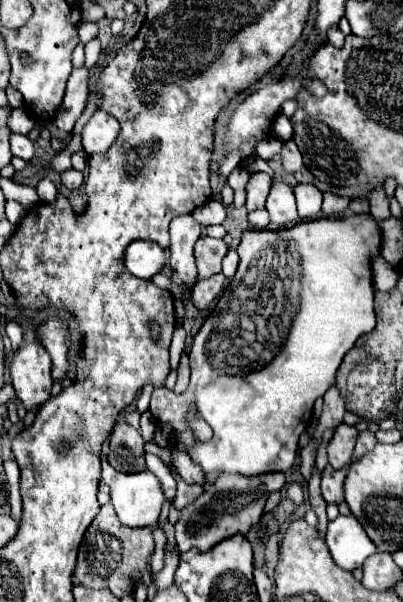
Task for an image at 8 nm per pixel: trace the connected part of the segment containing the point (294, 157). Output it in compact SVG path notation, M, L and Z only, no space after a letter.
M288 140L284 146L282 146L282 166L286 172L294 174L302 168L302 154L298 150L298 146L294 144L294 140Z

